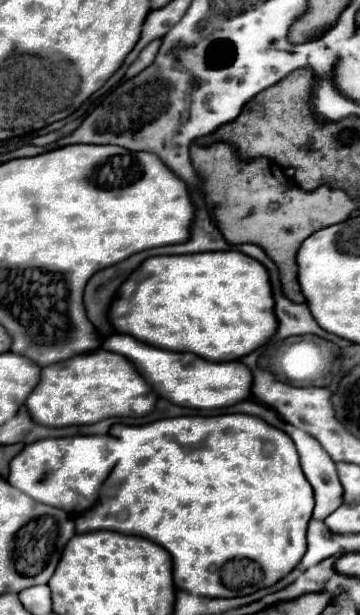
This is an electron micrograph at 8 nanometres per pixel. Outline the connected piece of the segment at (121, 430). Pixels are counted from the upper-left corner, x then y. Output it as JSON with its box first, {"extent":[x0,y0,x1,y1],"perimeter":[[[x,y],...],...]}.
{"extent":[75,413,313,597],"perimeter":[[[235,413],[235,415],[213,415],[213,417],[203,417],[203,415],[171,417],[171,419],[159,419],[159,421],[141,425],[141,427],[113,425],[109,429],[109,435],[117,437],[117,441],[119,441],[113,445],[113,453],[117,459],[116,465],[109,473],[107,481],[103,483],[99,501],[75,519],[77,533],[109,529],[109,531],[119,531],[125,535],[141,535],[145,539],[159,543],[163,549],[169,551],[169,555],[173,559],[175,587],[185,589],[193,595],[203,595],[203,597],[237,597],[237,595],[255,593],[255,591],[259,591],[263,587],[271,587],[273,583],[283,579],[301,561],[303,553],[307,551],[305,533],[307,533],[307,523],[313,513],[313,489],[305,481],[305,475],[301,471],[295,443],[281,429],[275,429],[273,425],[269,425],[263,419],[257,419],[253,415]]]}

